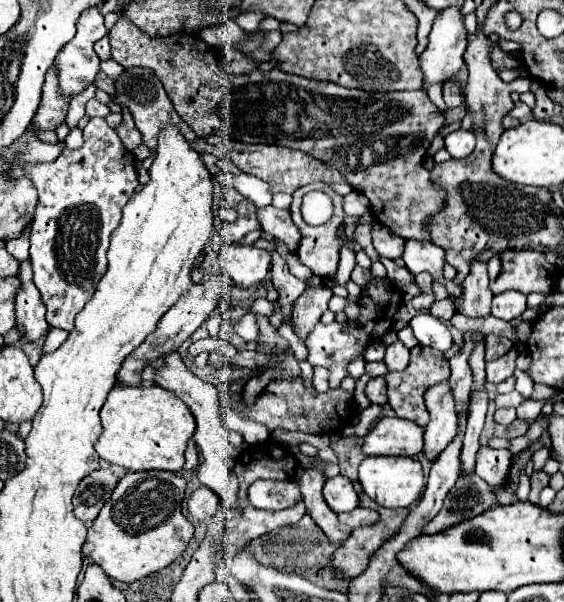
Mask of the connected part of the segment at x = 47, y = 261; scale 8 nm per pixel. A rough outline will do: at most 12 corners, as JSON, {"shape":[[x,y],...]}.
{"shape":[[91,118],[83,146],[21,166],[39,190],[29,258],[71,332],[107,272],[135,158]]}

